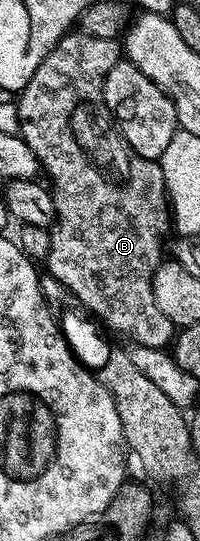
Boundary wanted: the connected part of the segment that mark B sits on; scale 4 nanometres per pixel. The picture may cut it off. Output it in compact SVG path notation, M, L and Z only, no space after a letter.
M80 31L68 32L67 36L55 44L53 51L49 51L49 55L45 55L41 67L37 67L37 71L33 71L33 79L29 79L29 83L17 97L17 100L19 100L18 136L22 137L25 144L33 151L33 155L40 163L42 172L44 174L47 172L48 179L55 184L53 194L56 205L56 219L53 228L50 230L51 250L45 262L45 269L48 274L58 279L66 288L69 285L75 285L75 281L79 281L79 273L87 273L87 277L91 277L91 281L99 281L99 277L111 277L111 273L155 273L165 257L163 255L163 236L166 235L167 225L169 229L173 218L169 208L167 184L163 178L163 172L158 160L150 161L141 155L137 155L135 150L131 148L131 144L120 135L103 98L103 80L119 60L121 60L121 45L118 40L97 38Z

